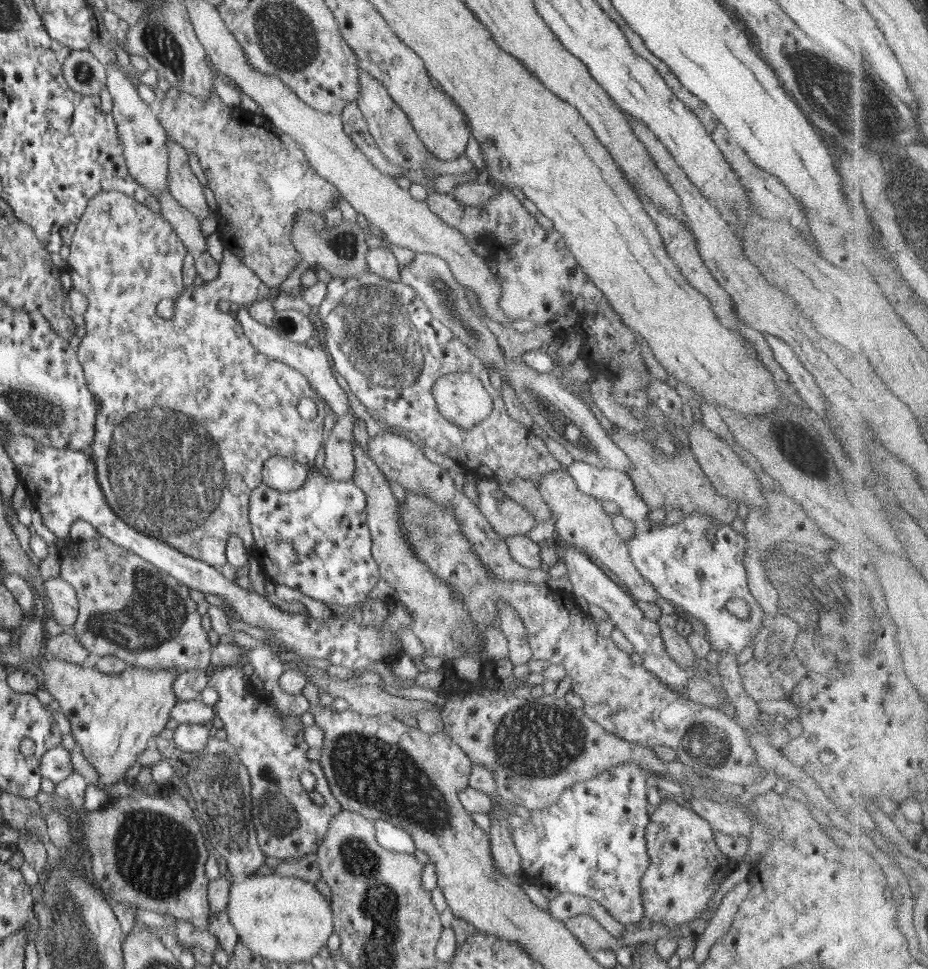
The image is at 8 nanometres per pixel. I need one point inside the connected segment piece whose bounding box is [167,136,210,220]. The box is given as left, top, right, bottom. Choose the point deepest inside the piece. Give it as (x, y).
(183, 185)

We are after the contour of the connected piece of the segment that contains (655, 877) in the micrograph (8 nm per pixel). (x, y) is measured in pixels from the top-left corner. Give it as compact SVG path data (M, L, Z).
M666 799L651 809L649 818L645 829L650 866L640 882L644 913L652 924L678 930L702 917L732 866L716 845L709 822L692 809Z

